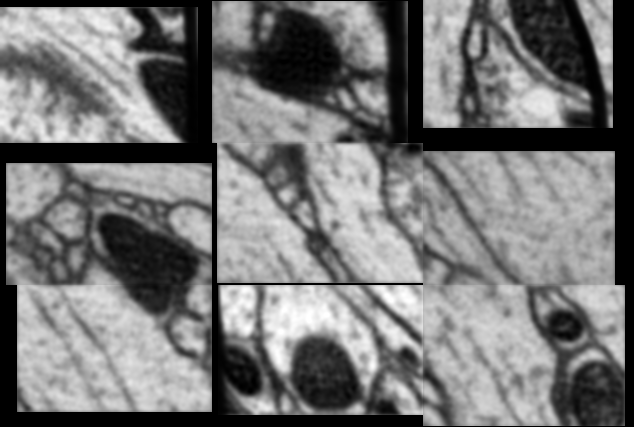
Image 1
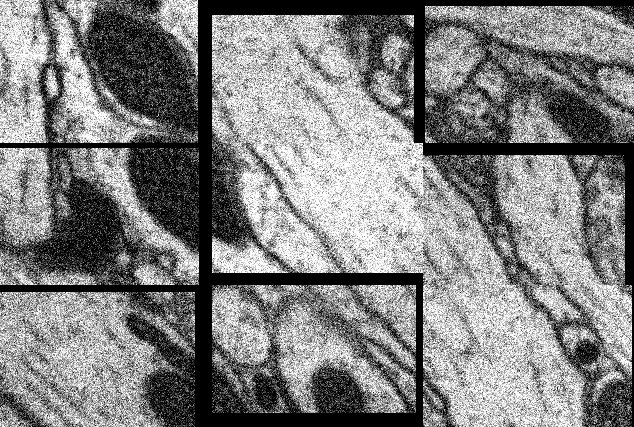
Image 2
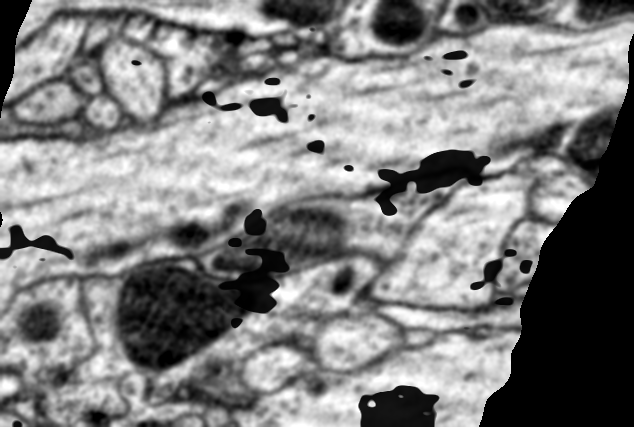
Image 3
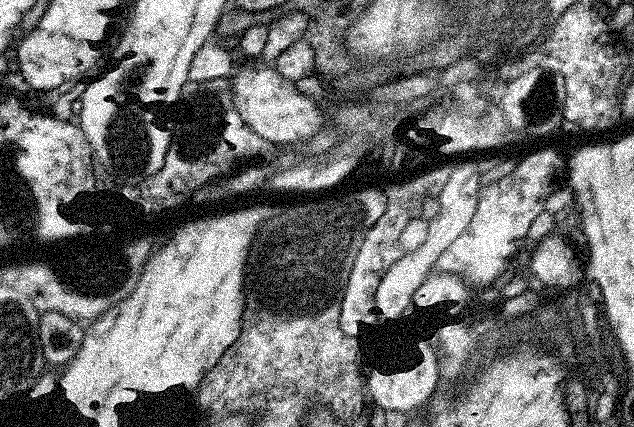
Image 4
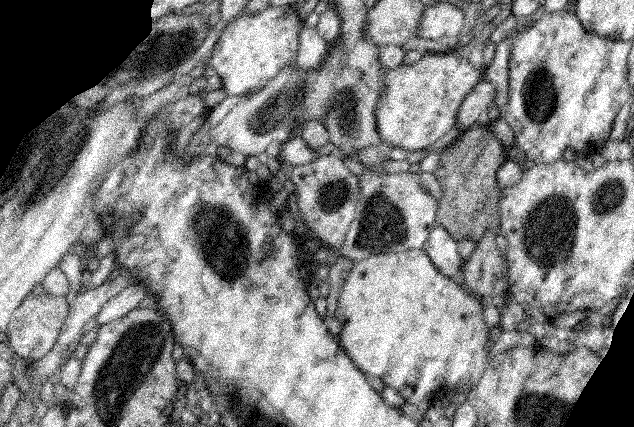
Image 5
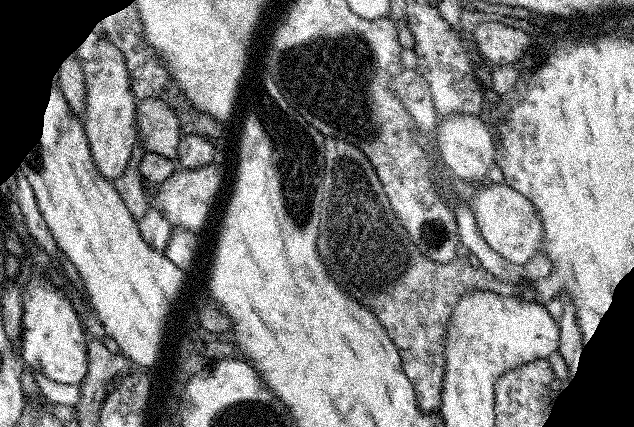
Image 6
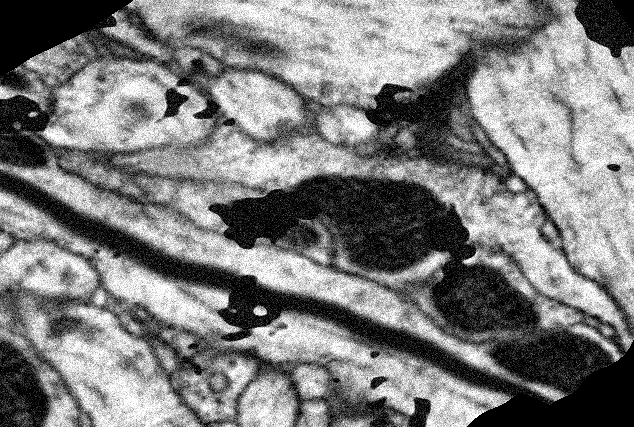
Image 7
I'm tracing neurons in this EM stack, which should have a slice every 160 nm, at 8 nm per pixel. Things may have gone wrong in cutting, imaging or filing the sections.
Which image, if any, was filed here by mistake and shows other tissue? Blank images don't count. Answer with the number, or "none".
5

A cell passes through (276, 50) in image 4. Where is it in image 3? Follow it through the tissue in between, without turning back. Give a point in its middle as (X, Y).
(57, 102)

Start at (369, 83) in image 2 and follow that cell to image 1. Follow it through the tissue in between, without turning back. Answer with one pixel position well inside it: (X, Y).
(189, 335)

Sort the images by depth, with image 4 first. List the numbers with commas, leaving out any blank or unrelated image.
4, 6, 3, 7, 2, 1

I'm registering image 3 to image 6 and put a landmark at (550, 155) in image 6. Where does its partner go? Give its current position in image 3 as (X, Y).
(343, 424)

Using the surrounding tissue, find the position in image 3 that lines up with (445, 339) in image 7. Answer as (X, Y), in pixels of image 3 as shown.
(47, 272)

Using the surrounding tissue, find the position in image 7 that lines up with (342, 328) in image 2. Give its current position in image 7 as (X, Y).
(172, 175)

